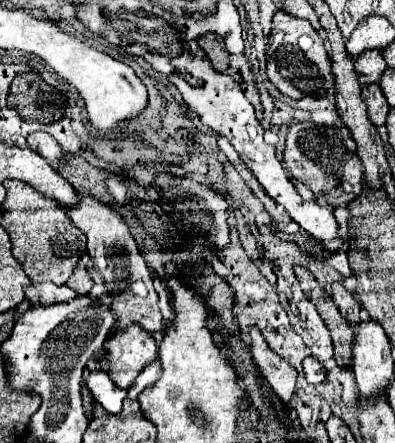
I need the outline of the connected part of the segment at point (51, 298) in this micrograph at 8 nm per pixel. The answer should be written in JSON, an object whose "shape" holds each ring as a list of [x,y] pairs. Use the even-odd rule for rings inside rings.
{"shape":[[[51,282],[31,284],[27,288],[27,300],[31,306],[51,306],[51,304],[59,304],[59,302],[69,302],[77,296],[79,294],[73,292],[69,286],[57,286]]]}

